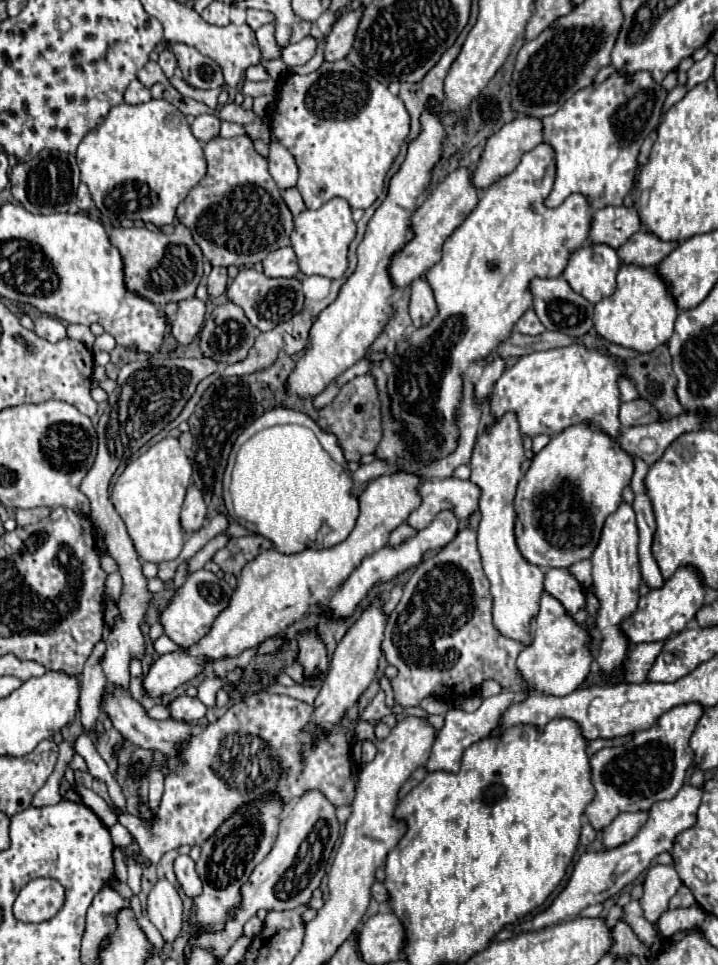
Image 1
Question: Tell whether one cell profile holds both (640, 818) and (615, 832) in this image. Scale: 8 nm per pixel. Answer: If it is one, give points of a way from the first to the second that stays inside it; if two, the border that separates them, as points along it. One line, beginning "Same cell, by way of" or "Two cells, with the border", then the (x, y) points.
Same cell, by way of (616, 826)

